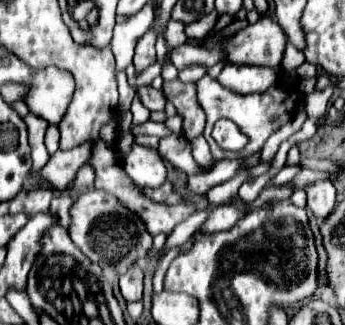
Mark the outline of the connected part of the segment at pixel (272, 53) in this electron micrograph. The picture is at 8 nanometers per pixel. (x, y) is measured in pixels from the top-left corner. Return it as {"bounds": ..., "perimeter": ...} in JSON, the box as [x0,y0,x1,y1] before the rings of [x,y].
{"bounds":[229,16,287,68],"perimeter":[[[263,16],[259,22],[245,26],[229,44],[229,64],[257,64],[277,68],[283,60],[287,36],[273,16]]]}

